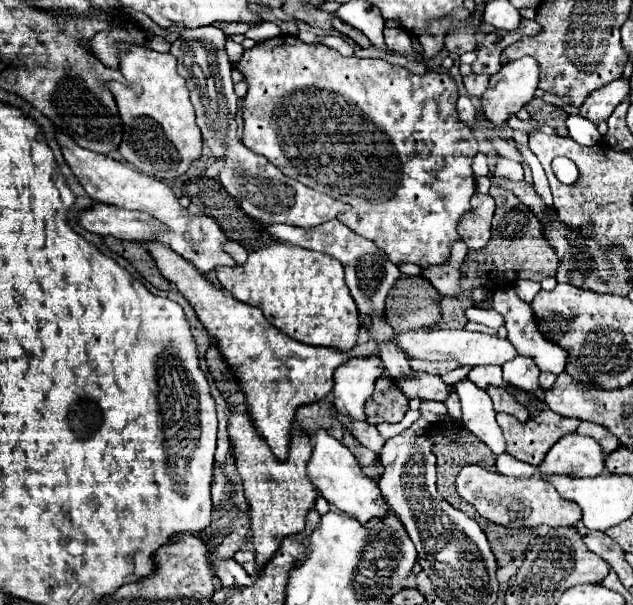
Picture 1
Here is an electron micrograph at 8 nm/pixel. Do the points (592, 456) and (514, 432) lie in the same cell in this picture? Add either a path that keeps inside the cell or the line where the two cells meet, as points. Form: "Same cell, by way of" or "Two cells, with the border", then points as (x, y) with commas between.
Two cells, with the border (537, 468), (543, 462), (547, 452), (556, 444), (556, 441), (563, 439), (563, 436), (567, 434), (577, 431)

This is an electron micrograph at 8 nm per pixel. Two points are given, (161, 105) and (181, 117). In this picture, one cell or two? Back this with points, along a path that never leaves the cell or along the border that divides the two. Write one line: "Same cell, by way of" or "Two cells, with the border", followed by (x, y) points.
Same cell, by way of (173, 108)

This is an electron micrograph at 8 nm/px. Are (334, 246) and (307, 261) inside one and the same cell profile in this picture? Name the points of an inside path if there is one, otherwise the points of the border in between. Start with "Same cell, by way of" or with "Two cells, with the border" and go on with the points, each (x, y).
Two cells, with the border (276, 241), (291, 243), (315, 252), (324, 252), (332, 256), (336, 261), (339, 261), (343, 265), (345, 282), (353, 299)

